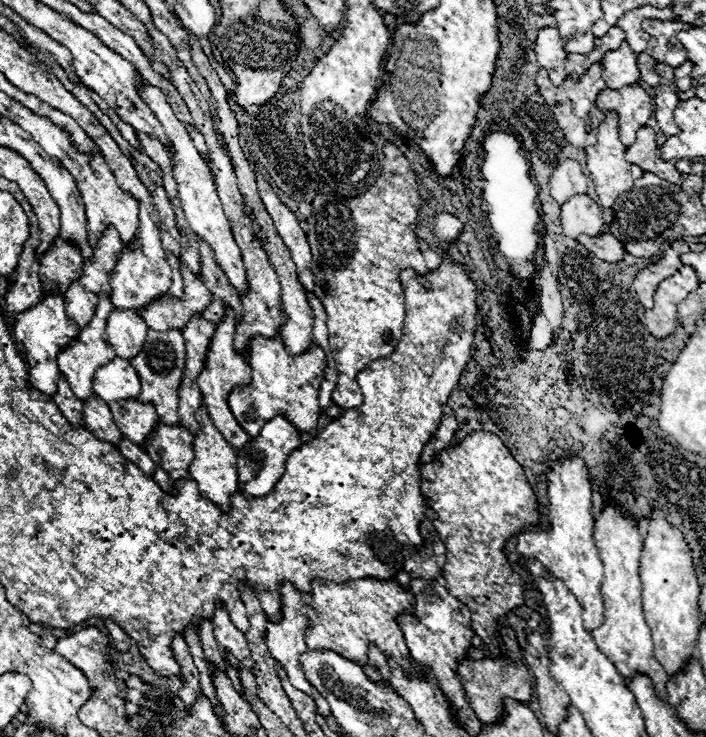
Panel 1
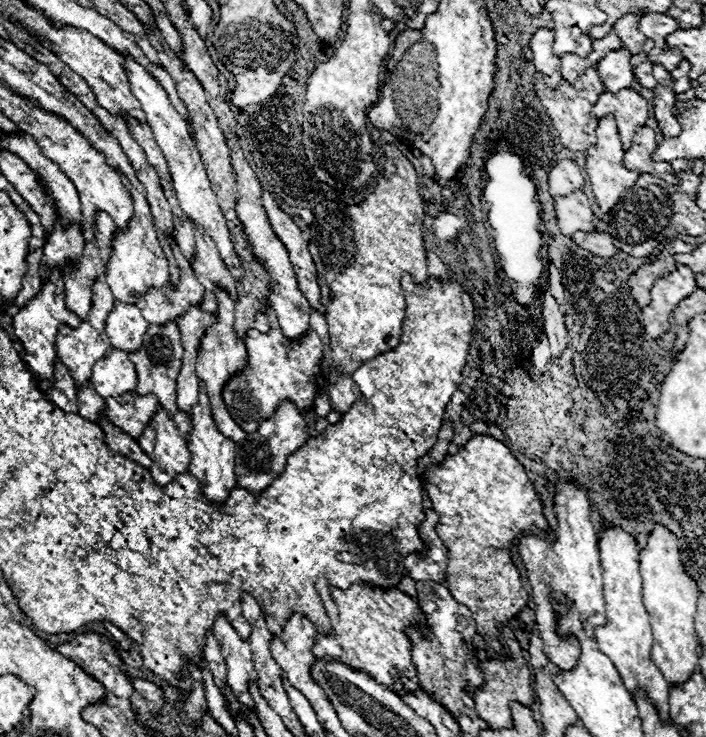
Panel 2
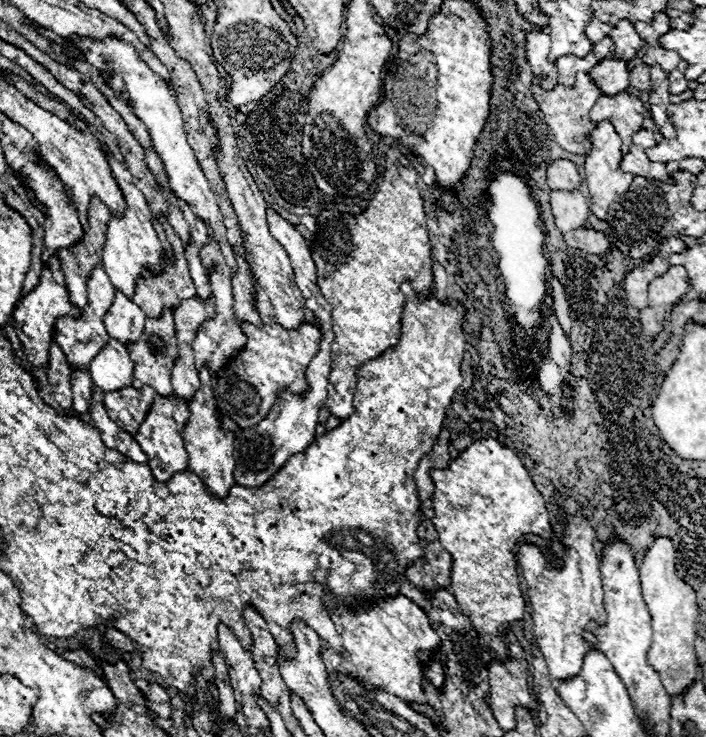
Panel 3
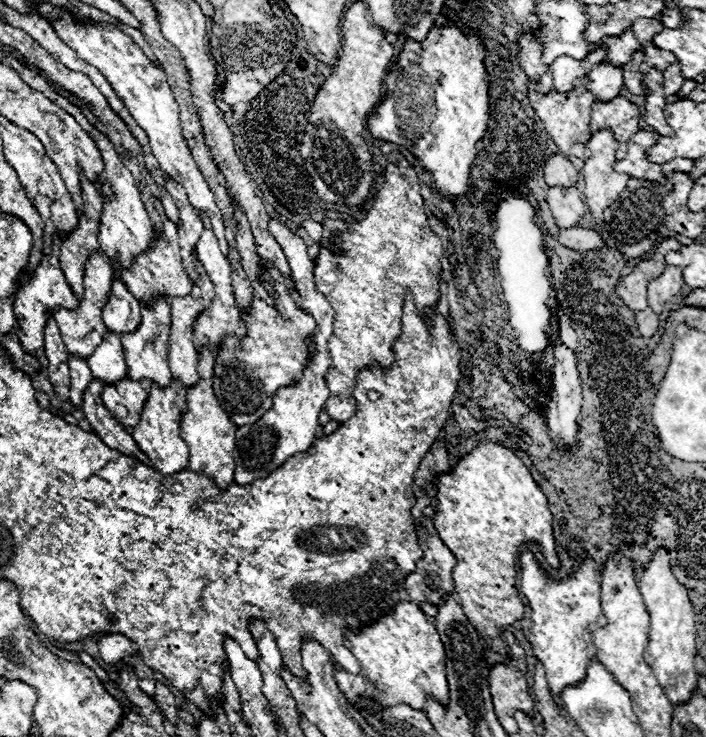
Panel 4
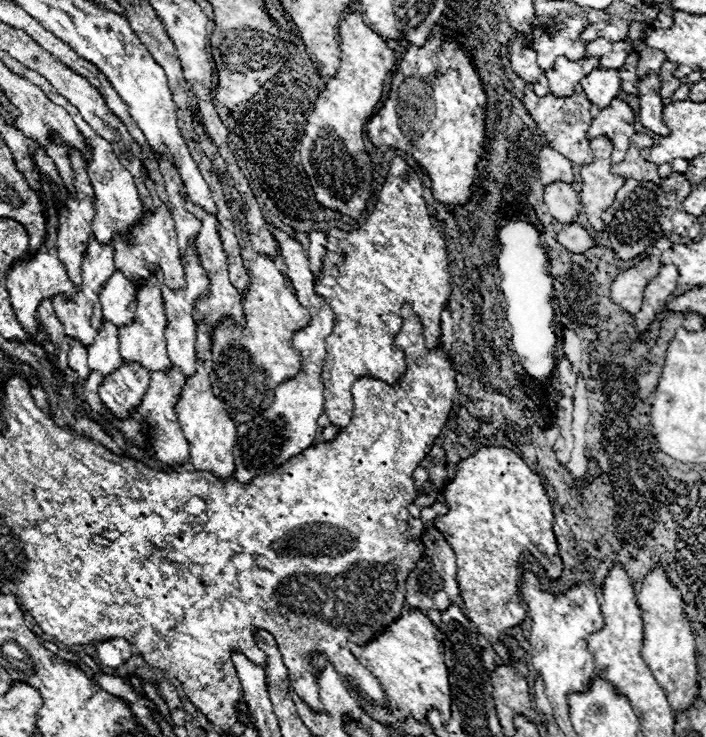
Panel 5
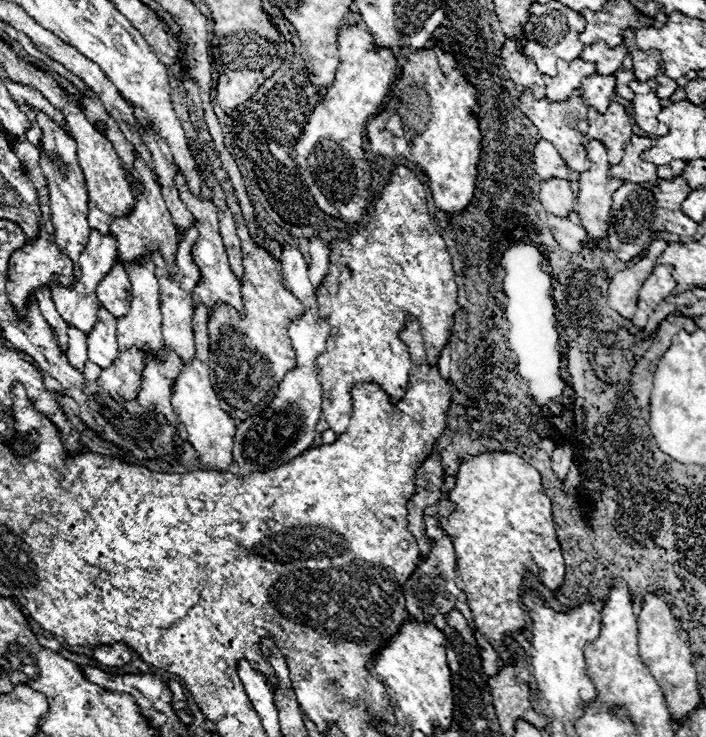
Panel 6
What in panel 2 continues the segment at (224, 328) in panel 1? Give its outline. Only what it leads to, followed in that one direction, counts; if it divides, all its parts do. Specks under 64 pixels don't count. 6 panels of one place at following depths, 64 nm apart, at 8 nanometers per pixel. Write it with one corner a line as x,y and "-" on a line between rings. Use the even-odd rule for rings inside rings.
216,288
214,294
216,294
216,302
218,302
218,310
216,310
218,318
216,318
216,324
206,328
206,332
200,340
200,350
198,350
198,358
196,358
196,376
198,376
198,380
206,382
206,392
212,402
212,416
214,416
218,430
224,436
230,436
234,442
240,442
246,438
246,432
230,418
230,414
224,406
224,400
222,400
222,386
232,374
240,372
246,366
246,346
244,346
244,338
238,338
238,334
234,332
234,302
232,302
232,298
222,288

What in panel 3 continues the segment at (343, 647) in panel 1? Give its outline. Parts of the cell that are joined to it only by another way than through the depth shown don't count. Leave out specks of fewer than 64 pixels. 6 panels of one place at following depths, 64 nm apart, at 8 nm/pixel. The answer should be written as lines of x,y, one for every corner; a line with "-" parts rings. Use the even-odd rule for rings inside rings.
326,584
324,592
324,602
330,617
344,640
346,652
350,654
344,660
332,648
324,648
320,656
324,658
324,664
328,666
330,672
354,674
360,680
370,682
374,688
380,688
404,702
416,702
416,704
422,704
424,680
430,680
430,684
438,690
444,686
444,668
440,660
430,658
428,662
424,662
418,656
420,650
436,650
442,646
438,634
430,626
428,614
418,604
400,594
396,598
386,598
384,602
378,602
374,606
348,612
342,605
336,607
333,595

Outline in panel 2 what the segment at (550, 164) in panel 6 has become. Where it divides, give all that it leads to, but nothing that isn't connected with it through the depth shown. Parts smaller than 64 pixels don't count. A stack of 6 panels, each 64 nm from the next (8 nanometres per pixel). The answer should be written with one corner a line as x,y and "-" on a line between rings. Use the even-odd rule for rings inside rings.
560,160
548,174
548,186
552,196
570,194
572,190
580,190
584,186
584,176
576,162

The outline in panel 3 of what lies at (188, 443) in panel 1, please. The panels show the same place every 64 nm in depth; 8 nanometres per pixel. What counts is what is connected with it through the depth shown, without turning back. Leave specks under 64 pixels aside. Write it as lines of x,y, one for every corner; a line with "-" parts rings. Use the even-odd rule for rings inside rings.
154,394
152,408
148,410
144,422
140,424
140,430
134,434
144,454
148,454
148,466
152,468
152,474
156,474
156,480
160,482
168,482
176,472
184,472
188,468
188,452
182,440
182,428
186,424
188,414
190,412
184,398
178,398
176,394
170,396

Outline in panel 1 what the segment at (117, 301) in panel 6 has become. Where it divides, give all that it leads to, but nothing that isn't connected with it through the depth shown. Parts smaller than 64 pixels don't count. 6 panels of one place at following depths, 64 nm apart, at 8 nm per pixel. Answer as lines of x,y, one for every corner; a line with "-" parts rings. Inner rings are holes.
112,310
106,322
106,334
108,342
112,342
112,348
120,358
134,358
140,354
142,344
146,340
146,322
136,310

